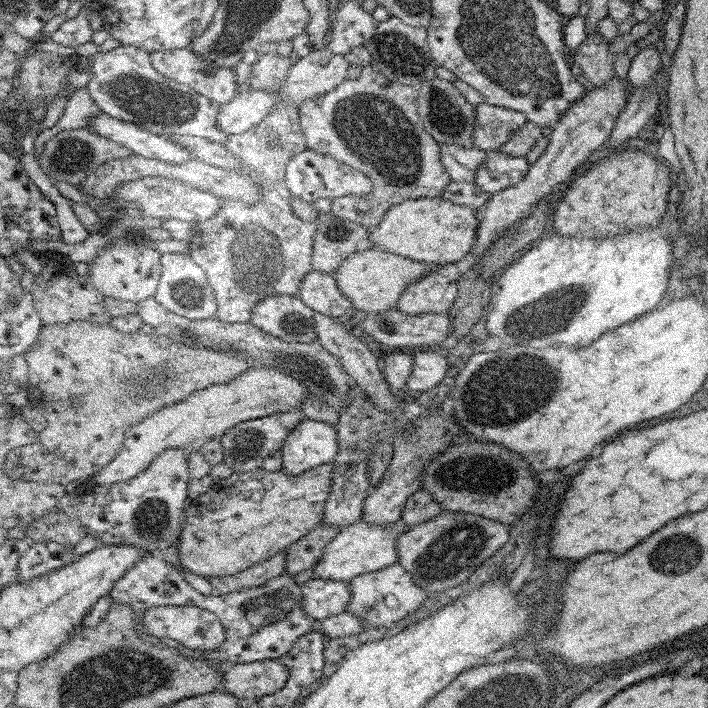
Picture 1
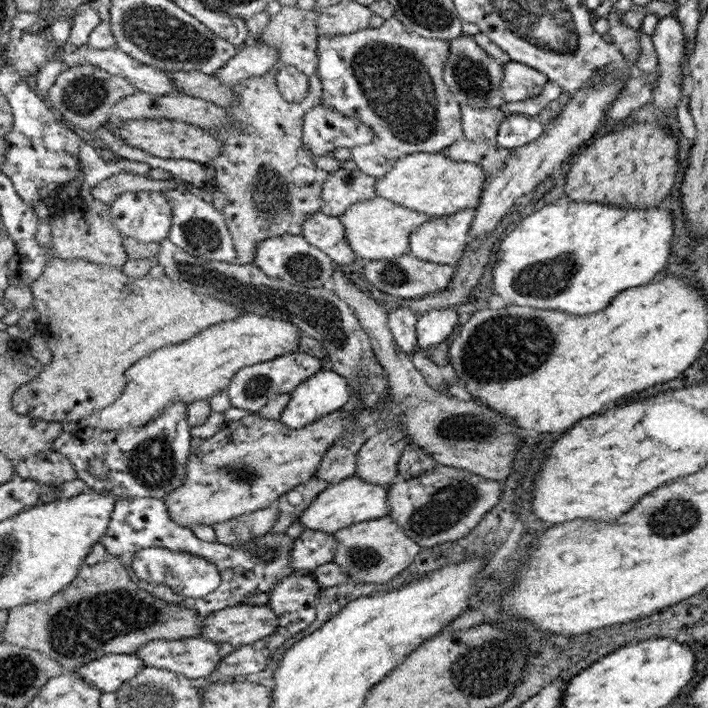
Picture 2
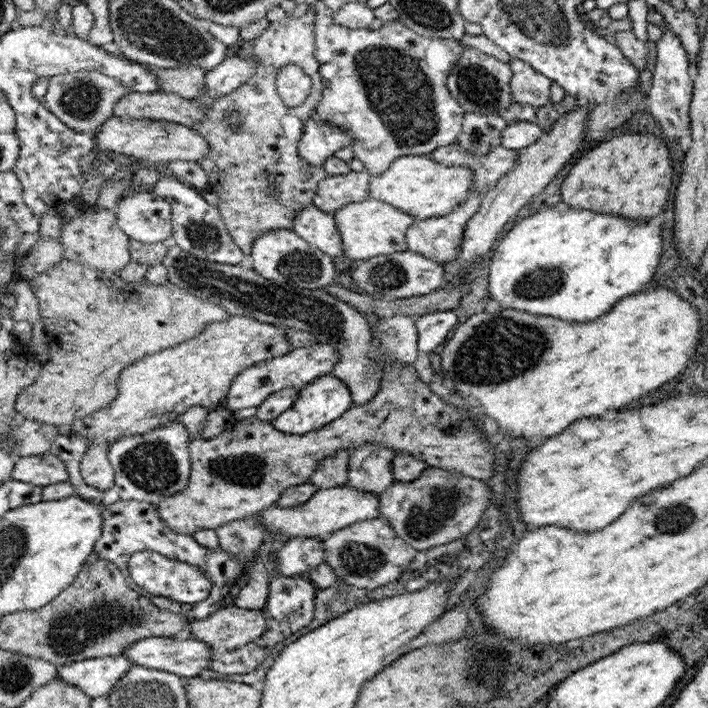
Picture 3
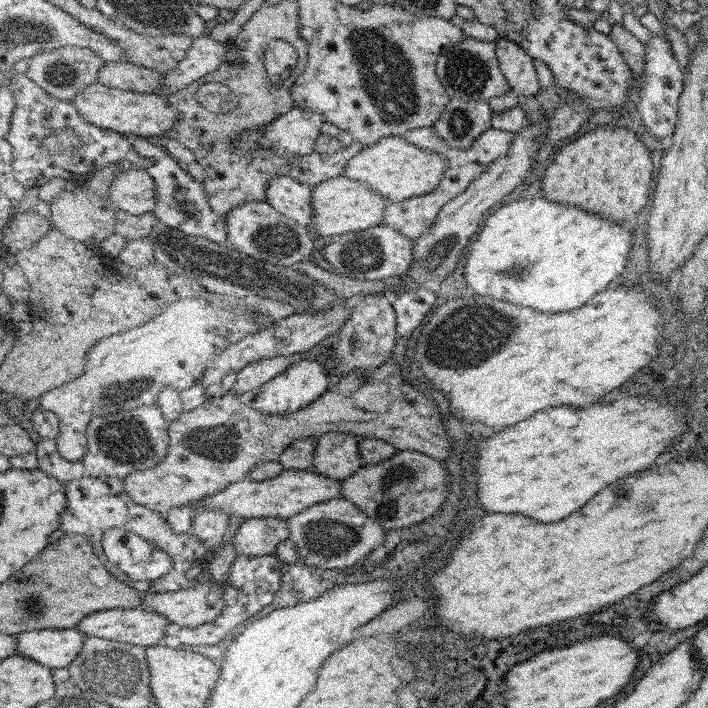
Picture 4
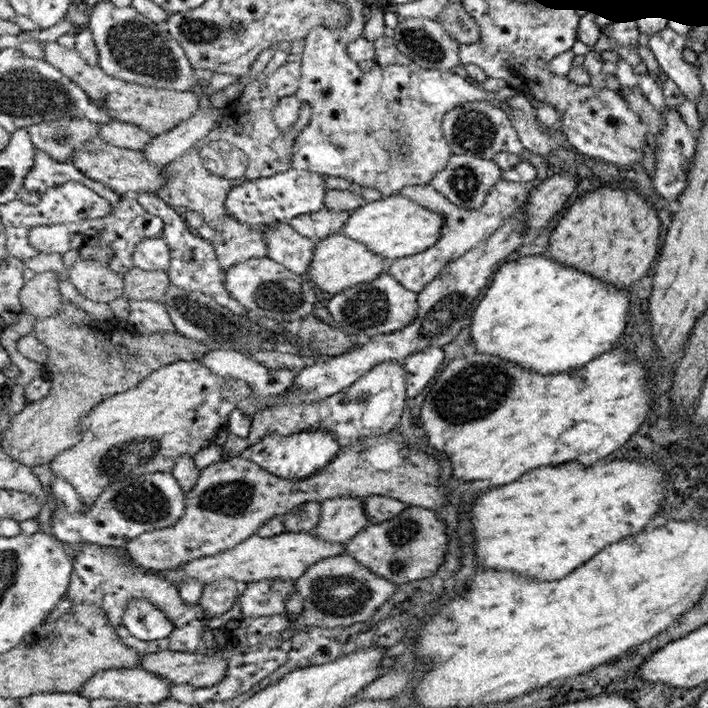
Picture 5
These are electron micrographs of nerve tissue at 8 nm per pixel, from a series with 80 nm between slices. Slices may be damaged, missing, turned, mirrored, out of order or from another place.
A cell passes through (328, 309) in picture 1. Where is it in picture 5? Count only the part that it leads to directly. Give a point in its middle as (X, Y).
(287, 248)

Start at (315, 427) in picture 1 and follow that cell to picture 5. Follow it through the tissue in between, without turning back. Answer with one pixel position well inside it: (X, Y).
(295, 457)

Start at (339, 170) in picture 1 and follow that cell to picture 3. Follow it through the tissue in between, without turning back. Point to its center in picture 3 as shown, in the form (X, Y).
(321, 141)

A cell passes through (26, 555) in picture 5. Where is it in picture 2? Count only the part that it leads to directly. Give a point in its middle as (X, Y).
(33, 557)

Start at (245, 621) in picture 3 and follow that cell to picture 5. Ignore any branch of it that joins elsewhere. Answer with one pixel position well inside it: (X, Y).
(201, 670)

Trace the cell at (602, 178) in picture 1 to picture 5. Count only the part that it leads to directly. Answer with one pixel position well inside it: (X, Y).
(612, 234)

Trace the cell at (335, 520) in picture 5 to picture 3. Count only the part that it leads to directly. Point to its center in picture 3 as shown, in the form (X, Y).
(371, 465)

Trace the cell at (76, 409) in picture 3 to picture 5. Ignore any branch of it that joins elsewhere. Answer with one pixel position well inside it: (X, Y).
(87, 365)

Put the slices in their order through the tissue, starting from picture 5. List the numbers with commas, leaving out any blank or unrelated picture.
5, 4, 3, 2, 1

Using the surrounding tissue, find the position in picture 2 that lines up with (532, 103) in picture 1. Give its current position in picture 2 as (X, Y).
(551, 59)

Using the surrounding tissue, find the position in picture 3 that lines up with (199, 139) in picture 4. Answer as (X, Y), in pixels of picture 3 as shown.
(215, 166)

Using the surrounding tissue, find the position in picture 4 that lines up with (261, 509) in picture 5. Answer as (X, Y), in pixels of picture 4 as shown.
(248, 452)

